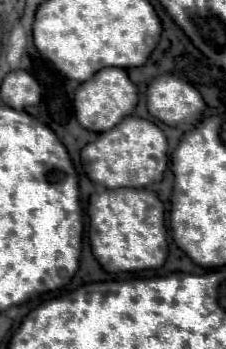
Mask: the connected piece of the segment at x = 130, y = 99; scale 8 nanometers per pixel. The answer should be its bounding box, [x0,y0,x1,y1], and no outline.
[74,67,138,133]

